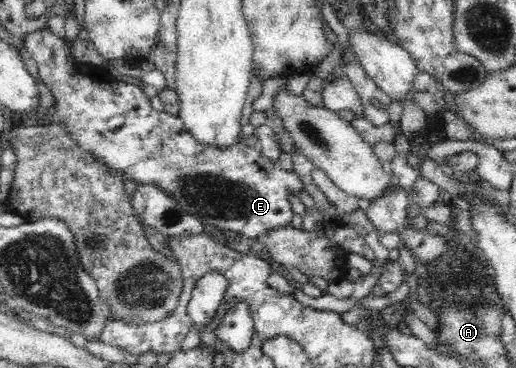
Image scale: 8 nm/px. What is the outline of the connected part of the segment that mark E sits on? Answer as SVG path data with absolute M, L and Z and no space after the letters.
M33 29L23 37L28 53L39 66L38 73L42 82L45 82L45 86L53 94L57 106L53 120L57 120L63 126L64 134L80 150L91 154L96 162L103 163L112 171L117 170L117 176L127 176L133 182L139 182L141 187L155 187L165 192L165 195L189 209L192 216L209 228L219 226L219 230L226 234L235 230L235 234L248 242L257 241L257 238L267 235L273 228L291 224L294 212L289 195L298 196L300 192L306 191L297 172L283 170L278 161L269 160L257 146L248 146L242 140L221 146L201 144L191 136L178 116L153 109L141 86L119 81L105 66L67 60L70 47L64 42L64 38L57 38L49 30Z

